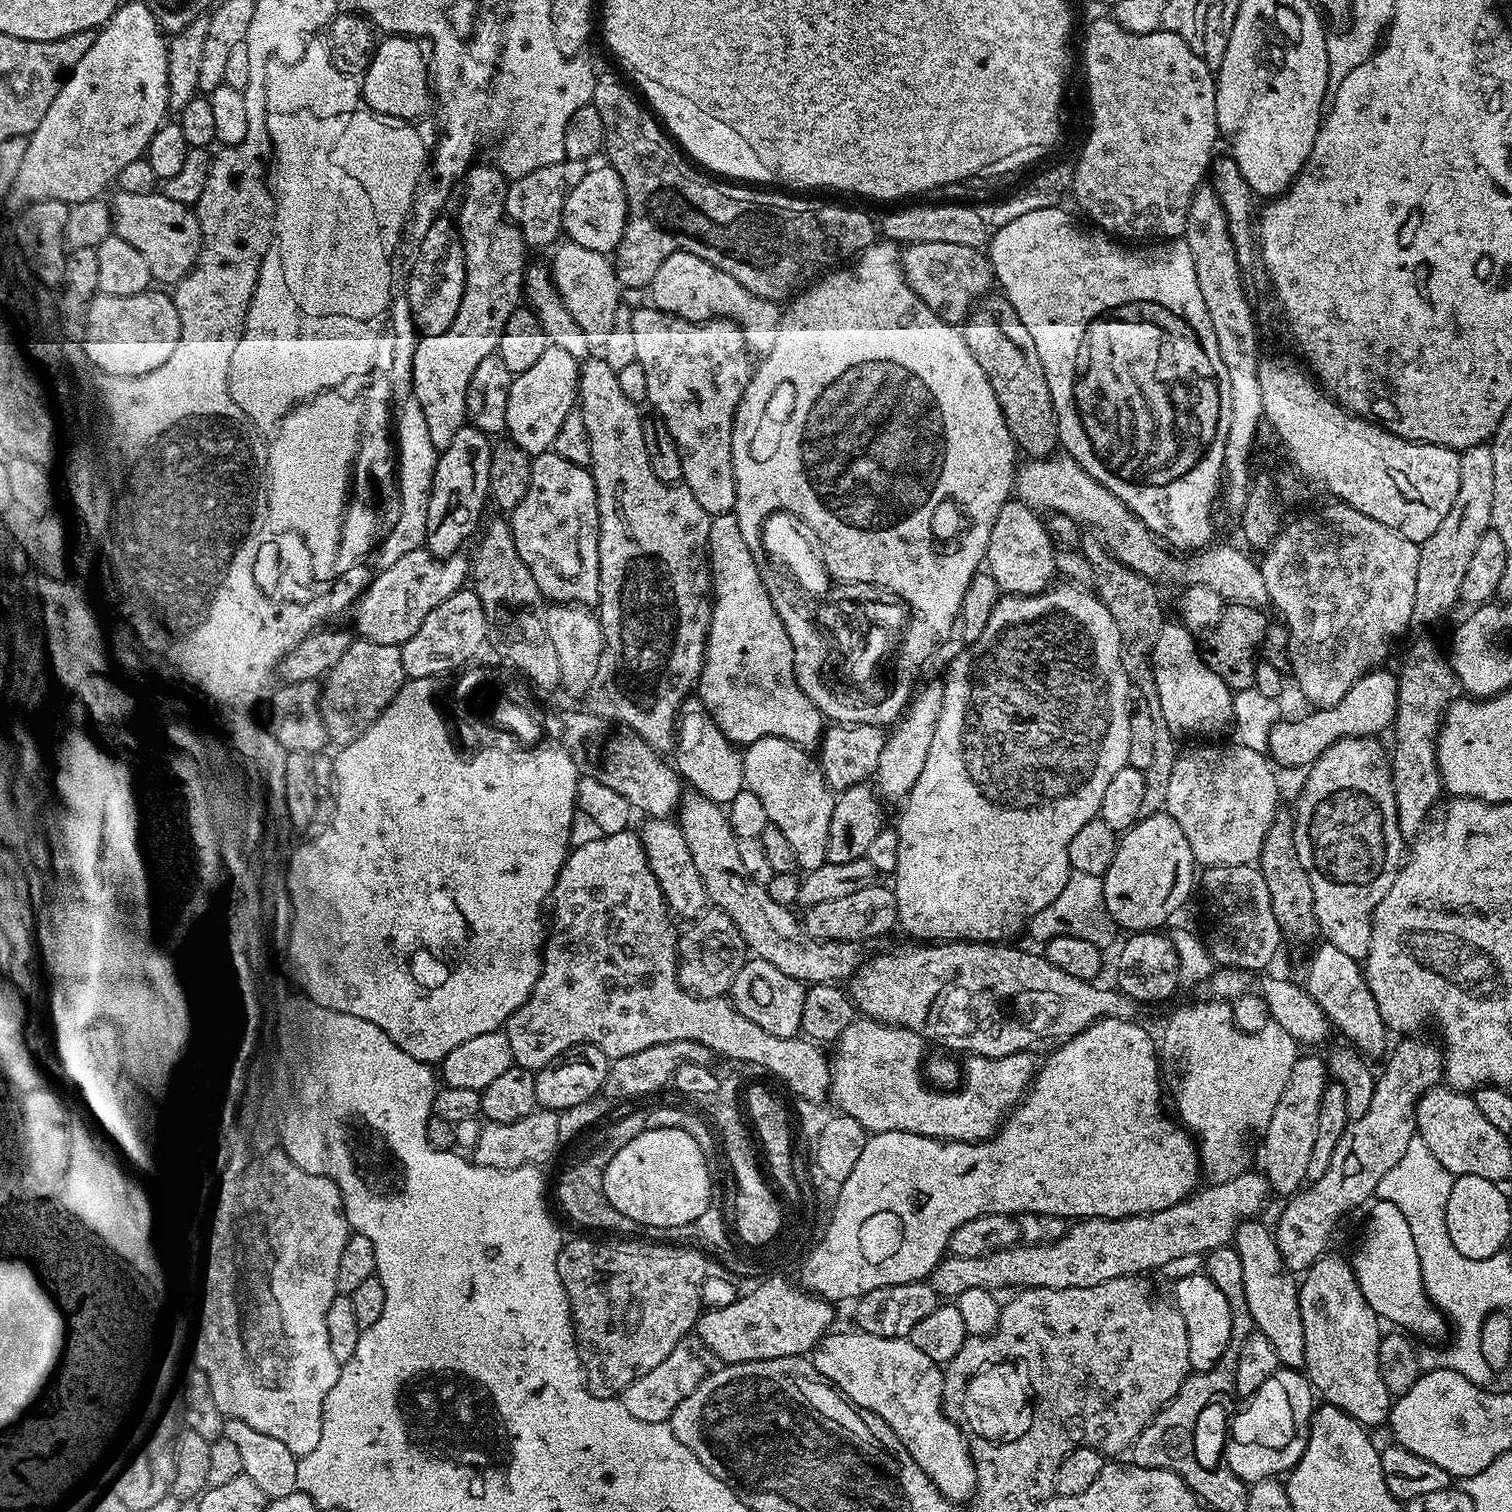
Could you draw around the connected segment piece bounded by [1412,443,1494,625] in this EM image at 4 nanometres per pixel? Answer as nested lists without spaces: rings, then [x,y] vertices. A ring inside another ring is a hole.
[[[1487,443],[1476,444],[1460,452],[1458,494],[1454,494],[1450,514],[1442,518],[1438,530],[1434,530],[1434,534],[1430,534],[1430,538],[1420,545],[1412,610],[1412,618],[1417,625],[1434,623],[1458,604],[1462,578],[1466,574],[1466,566],[1470,566],[1470,554],[1474,554],[1478,538],[1489,531],[1492,522],[1490,502],[1494,502],[1494,466],[1490,459],[1490,447]]]

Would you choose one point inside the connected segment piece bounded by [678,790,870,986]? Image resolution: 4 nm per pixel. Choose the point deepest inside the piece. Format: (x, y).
(772, 932)

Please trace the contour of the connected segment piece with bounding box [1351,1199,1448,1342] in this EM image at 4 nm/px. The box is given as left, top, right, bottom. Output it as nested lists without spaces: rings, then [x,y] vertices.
[[[1377,1199],[1368,1210],[1369,1220],[1364,1228],[1364,1241],[1356,1252],[1356,1260],[1351,1261],[1356,1281],[1362,1290],[1362,1298],[1370,1302],[1376,1316],[1385,1323],[1388,1321],[1413,1337],[1428,1340],[1426,1342],[1436,1342],[1434,1340],[1447,1335],[1448,1323],[1443,1312],[1429,1300],[1424,1290],[1410,1222],[1393,1202]]]

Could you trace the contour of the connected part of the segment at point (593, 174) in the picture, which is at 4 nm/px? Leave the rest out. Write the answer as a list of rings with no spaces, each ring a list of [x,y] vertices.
[[[592,166],[578,186],[570,190],[562,210],[562,232],[571,243],[586,246],[586,250],[612,254],[624,239],[624,227],[628,221],[628,203],[622,178],[611,166],[603,167]]]

